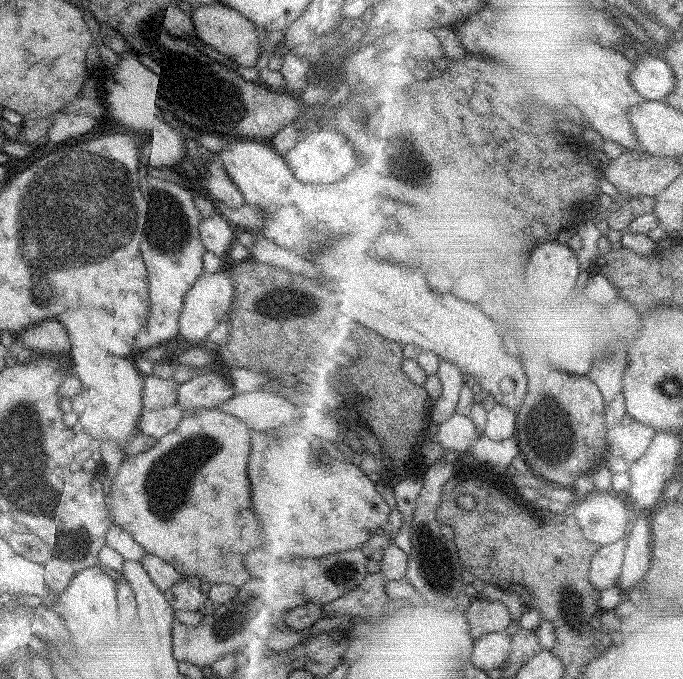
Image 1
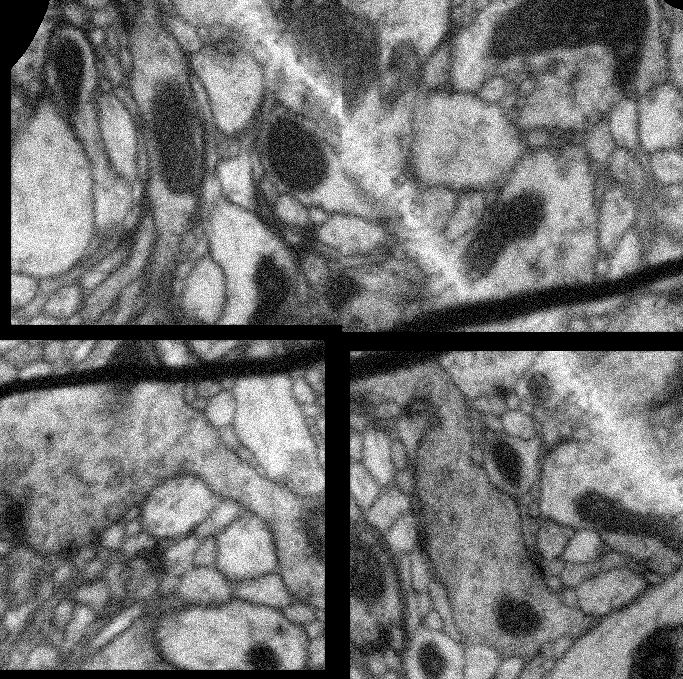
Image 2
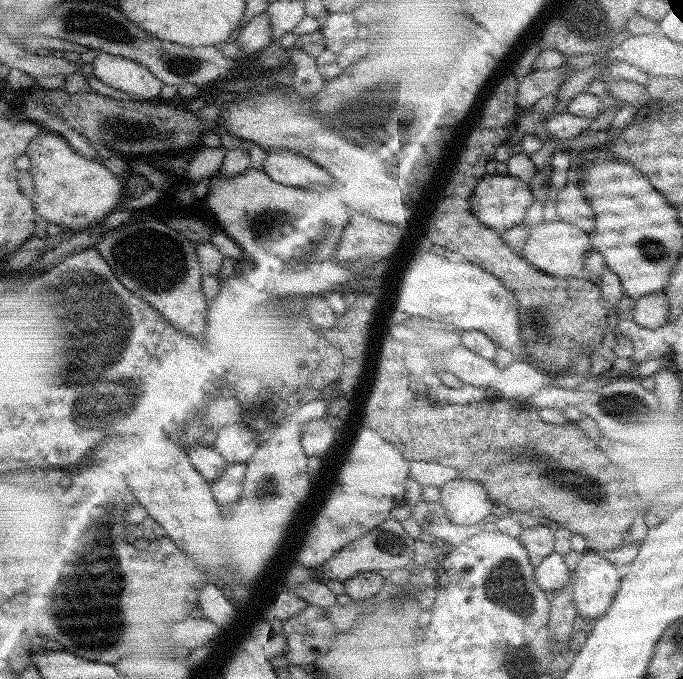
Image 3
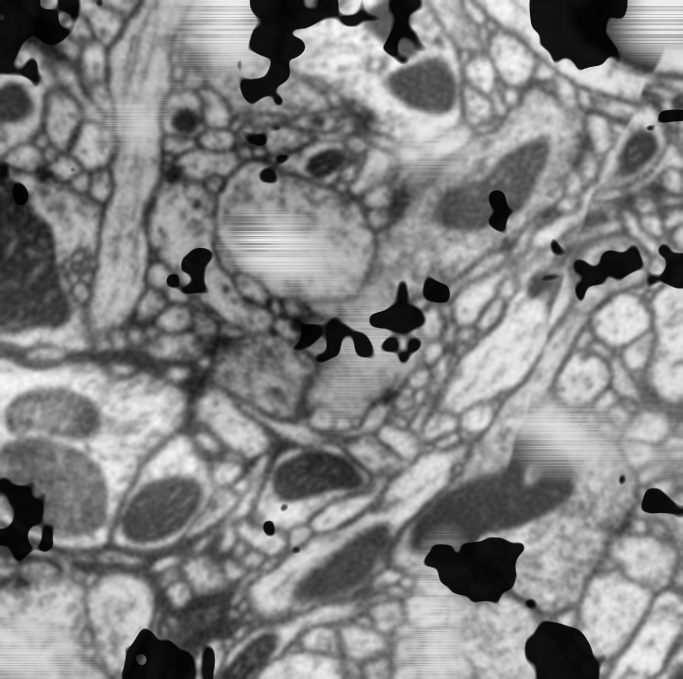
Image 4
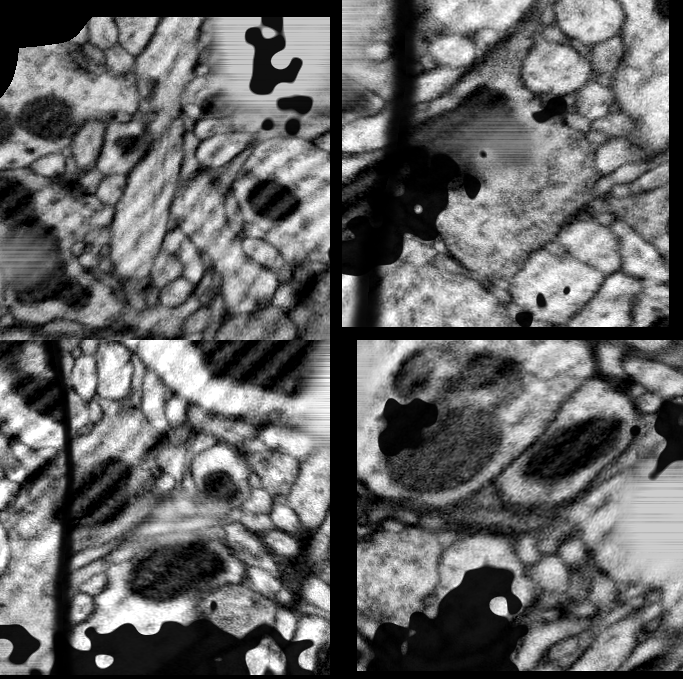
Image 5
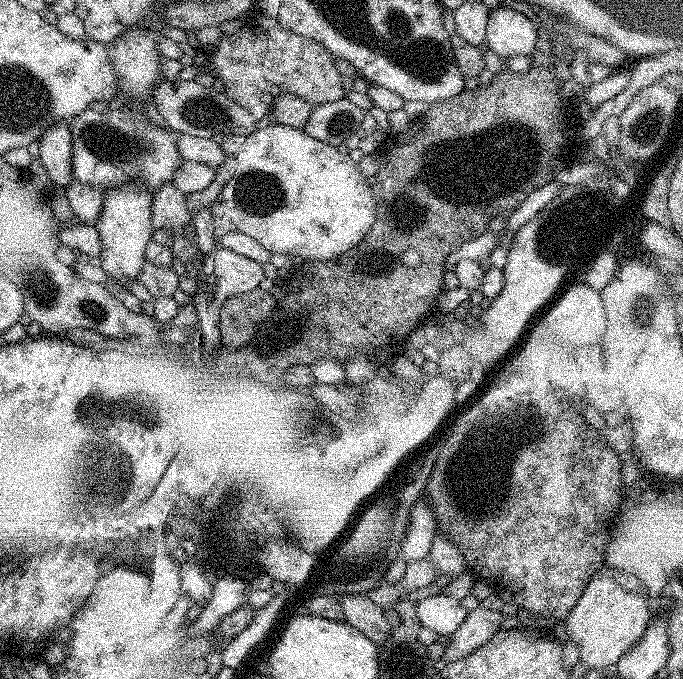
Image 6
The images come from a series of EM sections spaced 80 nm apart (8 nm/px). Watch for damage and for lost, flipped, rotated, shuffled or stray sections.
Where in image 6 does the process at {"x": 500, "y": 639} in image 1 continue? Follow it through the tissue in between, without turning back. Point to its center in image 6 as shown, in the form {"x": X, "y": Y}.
{"x": 471, "y": 20}

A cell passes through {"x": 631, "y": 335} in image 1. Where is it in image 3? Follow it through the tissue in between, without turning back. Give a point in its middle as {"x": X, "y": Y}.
{"x": 572, "y": 207}

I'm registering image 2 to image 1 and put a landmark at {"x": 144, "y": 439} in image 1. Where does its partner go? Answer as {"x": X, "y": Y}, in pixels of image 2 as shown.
{"x": 482, "y": 186}

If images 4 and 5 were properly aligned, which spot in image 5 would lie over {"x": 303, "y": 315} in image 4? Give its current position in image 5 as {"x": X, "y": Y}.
{"x": 312, "y": 281}

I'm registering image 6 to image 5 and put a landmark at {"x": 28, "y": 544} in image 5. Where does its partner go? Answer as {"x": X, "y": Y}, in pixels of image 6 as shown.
{"x": 399, "y": 211}

